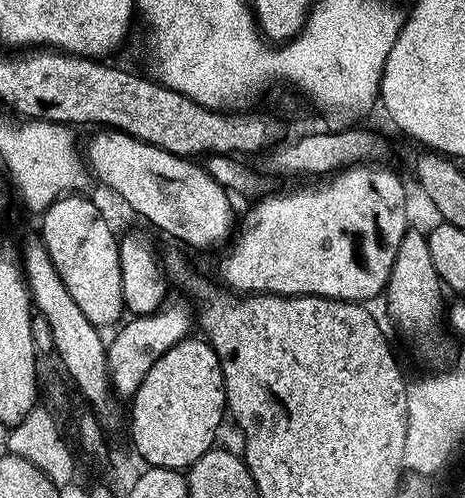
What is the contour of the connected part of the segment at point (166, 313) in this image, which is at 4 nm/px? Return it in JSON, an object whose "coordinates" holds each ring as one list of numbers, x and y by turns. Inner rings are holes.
{"coordinates":[[164,306,154,312,152,316,136,316,128,319,128,324,124,323,118,329,120,332,107,344,107,379,110,391,114,395,115,392,124,398,135,395,141,382,145,382,145,374,149,374,153,362,157,362,157,358,161,358,161,354,165,354,165,350,169,350,178,340,184,339,188,335,187,327,190,324,192,327,193,324,189,312,188,316,183,308]]}

